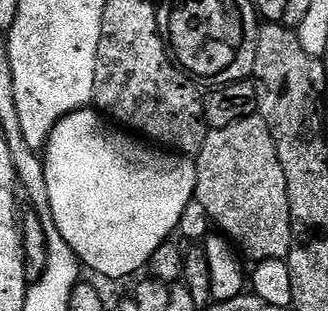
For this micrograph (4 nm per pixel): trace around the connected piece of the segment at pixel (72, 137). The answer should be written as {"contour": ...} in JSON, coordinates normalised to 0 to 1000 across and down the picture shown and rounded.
{"contour":[[[262,344],[207,363],[155,418],[131,482],[143,627],[174,740],[250,855],[308,891],[433,875],[460,820],[540,749],[558,675],[595,640],[598,514],[427,460],[442,463]]]}

